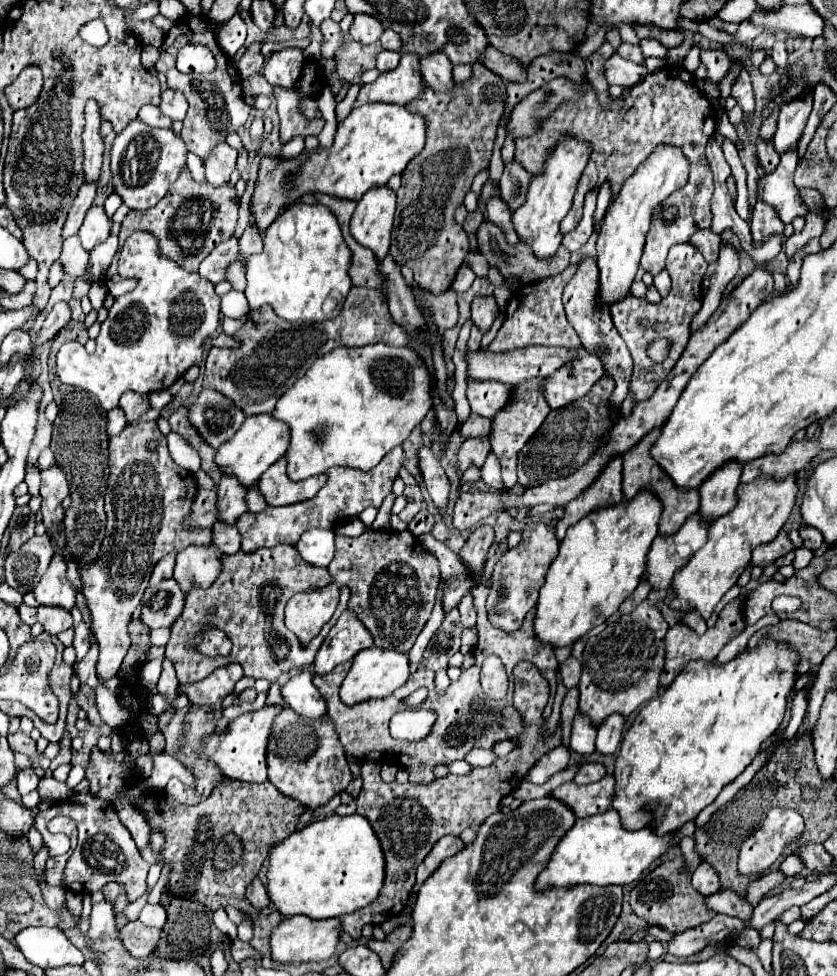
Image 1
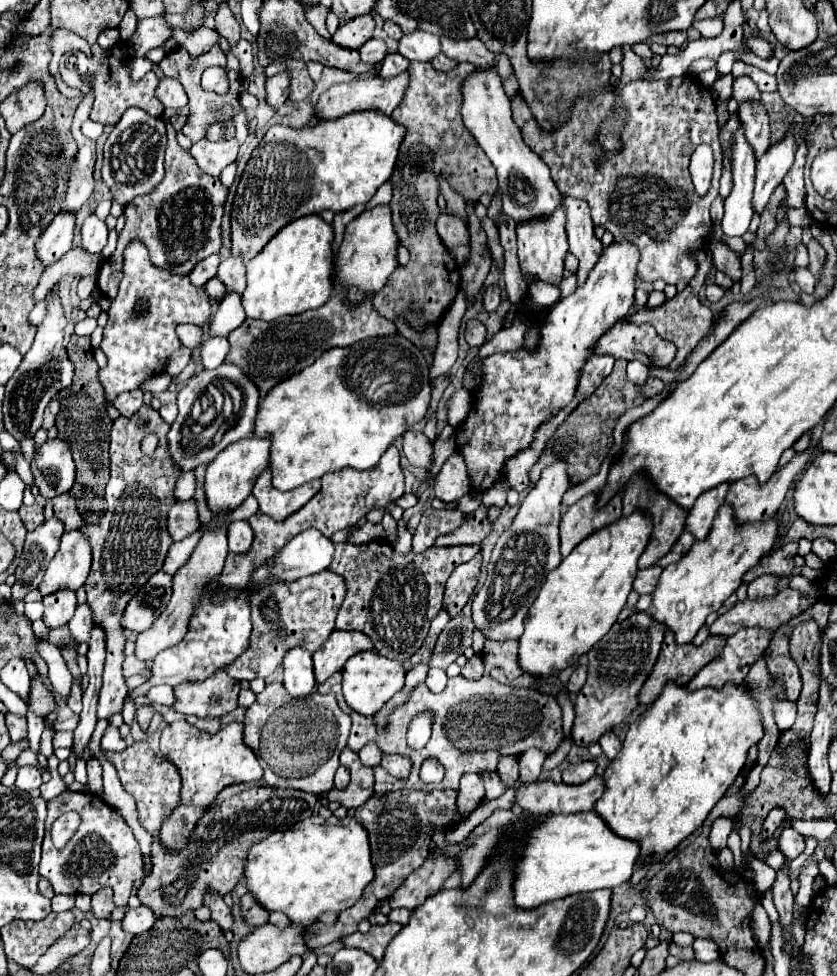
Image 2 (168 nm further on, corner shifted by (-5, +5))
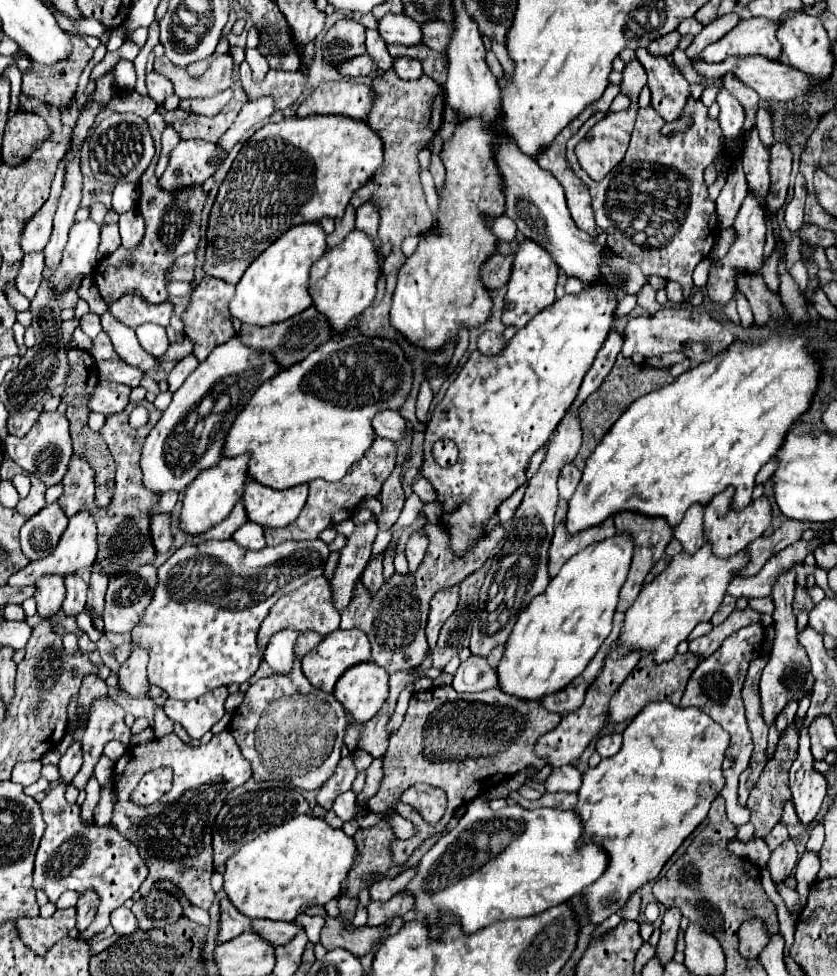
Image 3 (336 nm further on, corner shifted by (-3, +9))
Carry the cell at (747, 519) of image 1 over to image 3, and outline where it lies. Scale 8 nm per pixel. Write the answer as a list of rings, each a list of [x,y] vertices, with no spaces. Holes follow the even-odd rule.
[[[705,544],[697,554],[679,552],[673,556],[669,566],[643,586],[633,606],[625,612],[625,626],[621,630],[621,648],[625,654],[629,650],[649,652],[655,650],[655,660],[665,662],[677,654],[677,644],[685,640],[691,630],[705,620],[711,620],[715,610],[721,606],[725,590],[733,580],[733,574],[749,564],[749,552],[741,550],[733,556],[721,558],[713,556],[709,544]]]

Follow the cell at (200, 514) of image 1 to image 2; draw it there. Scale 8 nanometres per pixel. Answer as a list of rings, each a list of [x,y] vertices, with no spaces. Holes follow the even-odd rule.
[[[193,500],[175,502],[173,508],[169,510],[169,516],[167,516],[169,536],[177,542],[177,540],[183,540],[183,538],[191,536],[197,528],[199,528],[199,520],[197,520],[195,502]]]

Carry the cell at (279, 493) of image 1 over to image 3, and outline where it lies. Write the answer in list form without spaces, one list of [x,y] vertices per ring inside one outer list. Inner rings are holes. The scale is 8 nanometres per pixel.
[[[249,478],[245,484],[243,504],[249,520],[269,528],[283,528],[291,524],[303,510],[307,490],[307,484],[299,484],[287,490],[273,490]]]

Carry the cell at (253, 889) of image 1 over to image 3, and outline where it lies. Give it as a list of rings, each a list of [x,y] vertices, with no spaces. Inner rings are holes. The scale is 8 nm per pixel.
[[[223,898],[221,900],[221,932],[219,932],[219,942],[227,942],[235,936],[239,936],[245,930],[251,930],[251,918],[245,916],[243,912],[237,912],[237,908],[233,908],[233,904]]]

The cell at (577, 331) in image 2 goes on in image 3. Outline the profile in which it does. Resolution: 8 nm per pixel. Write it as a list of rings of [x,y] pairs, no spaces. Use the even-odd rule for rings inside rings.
[[[587,284],[579,294],[565,294],[549,308],[539,312],[497,356],[485,356],[479,350],[471,352],[469,360],[459,370],[457,378],[447,388],[445,398],[437,404],[431,422],[425,430],[423,448],[423,476],[437,490],[437,500],[443,502],[443,526],[451,534],[451,548],[455,554],[463,554],[473,540],[481,536],[479,524],[497,510],[497,506],[509,498],[523,482],[529,458],[549,440],[571,402],[575,400],[585,372],[591,368],[605,336],[615,322],[615,308],[619,298],[613,296],[609,284]],[[441,438],[449,438],[459,448],[459,460],[451,468],[441,468],[433,458],[433,444]]]

